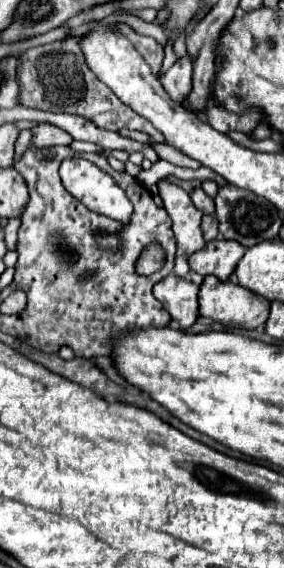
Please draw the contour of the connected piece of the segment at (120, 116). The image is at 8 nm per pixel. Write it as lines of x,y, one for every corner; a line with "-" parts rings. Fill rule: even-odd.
69,36
65,40
57,40
57,42
51,42
51,44
43,44
43,46
35,46
35,48
29,48
27,52
21,54
21,64
19,64
19,86
23,90
23,106
29,106
29,108
37,108
37,110
51,110
51,112
67,112
67,114
77,114
77,116
83,116
87,120
91,120
93,124
97,124
99,128
103,130
113,130
113,132
119,132
123,128
127,130
141,130
141,132
147,132
151,134
151,138
155,142
163,142
165,138
153,128
153,124
139,116
137,112
133,112
129,106
125,106
111,90
109,86
105,86
93,72
91,68
85,64
85,54
81,50
81,36

